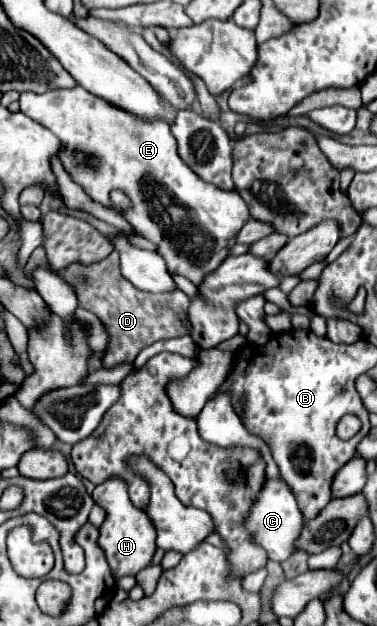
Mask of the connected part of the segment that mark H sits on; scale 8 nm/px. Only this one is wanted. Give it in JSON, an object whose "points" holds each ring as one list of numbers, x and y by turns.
{"points":[[111,477,97,485,93,491,93,501,101,505,107,513,105,521,99,527,97,545,103,549,115,579,121,579,125,575,137,575,143,567,151,563,151,557,155,553,155,527,151,527,149,517,141,509,135,509,135,505,131,505,127,483,119,477]]}

